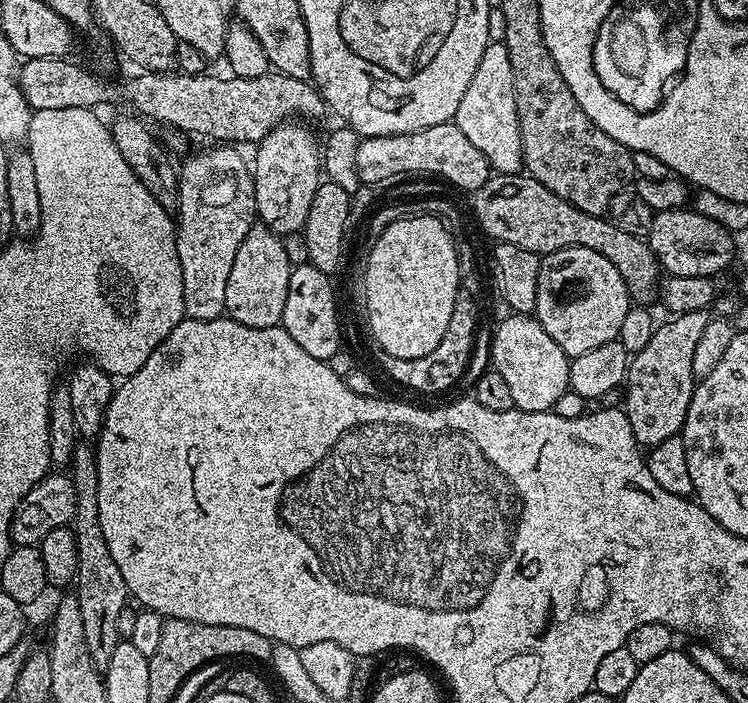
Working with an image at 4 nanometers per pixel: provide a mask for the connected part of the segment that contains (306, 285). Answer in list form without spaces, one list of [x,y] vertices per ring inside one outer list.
[[[307,262],[297,263],[290,274],[290,286],[286,290],[286,306],[284,307],[284,318],[282,326],[306,350],[313,358],[327,362],[331,355],[342,348],[340,342],[340,316],[336,313],[336,292],[332,289],[333,277],[329,273],[318,270],[318,266]]]

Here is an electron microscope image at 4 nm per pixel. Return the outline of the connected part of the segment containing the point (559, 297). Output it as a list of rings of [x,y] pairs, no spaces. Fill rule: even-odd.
[[[566,246],[562,250],[547,253],[540,261],[538,270],[538,302],[534,313],[537,322],[562,346],[570,358],[602,346],[605,342],[617,339],[626,319],[626,310],[630,307],[630,297],[622,274],[608,259],[602,258],[598,250],[586,250],[586,246]]]

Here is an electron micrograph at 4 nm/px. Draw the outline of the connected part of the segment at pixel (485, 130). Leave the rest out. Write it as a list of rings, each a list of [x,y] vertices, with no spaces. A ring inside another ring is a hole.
[[[489,42],[478,62],[478,70],[474,70],[474,78],[470,78],[470,86],[466,86],[466,94],[462,94],[462,102],[458,102],[454,123],[470,143],[486,158],[489,169],[493,173],[519,173],[524,168],[522,154],[522,134],[516,109],[514,94],[514,70],[510,70],[510,54],[503,42]]]

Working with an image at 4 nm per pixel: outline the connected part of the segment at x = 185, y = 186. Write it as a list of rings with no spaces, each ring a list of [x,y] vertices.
[[[208,146],[178,168],[180,201],[174,213],[178,262],[182,266],[184,315],[190,320],[219,320],[225,315],[226,281],[242,238],[257,223],[250,164],[232,146]]]

